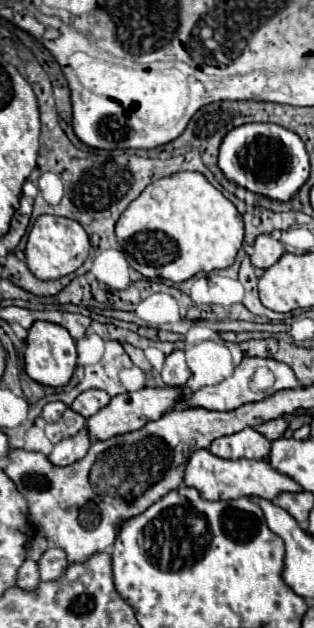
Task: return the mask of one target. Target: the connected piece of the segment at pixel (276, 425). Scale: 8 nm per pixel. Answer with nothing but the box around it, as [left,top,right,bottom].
[256,416,288,440]

